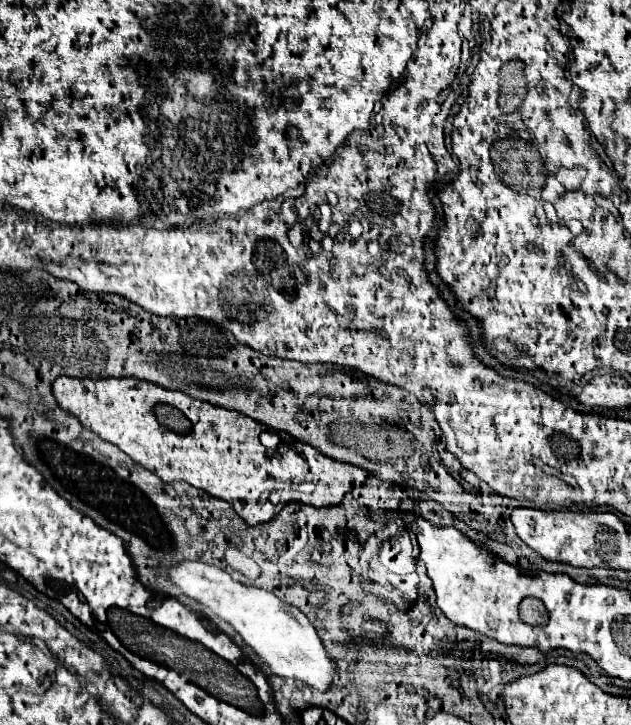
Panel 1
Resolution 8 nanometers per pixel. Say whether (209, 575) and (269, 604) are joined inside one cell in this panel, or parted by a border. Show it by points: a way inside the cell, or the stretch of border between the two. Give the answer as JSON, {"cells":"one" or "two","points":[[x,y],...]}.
{"cells":"one","points":[[238,593]]}

